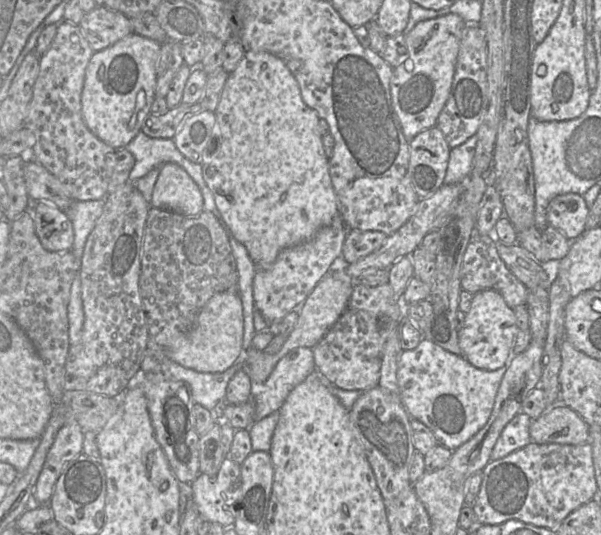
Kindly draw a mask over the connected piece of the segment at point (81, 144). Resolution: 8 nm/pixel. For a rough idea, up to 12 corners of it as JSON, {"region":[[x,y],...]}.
{"region":[[62,20],[41,55],[27,154],[74,201],[109,193],[115,150],[86,126],[94,51]]}

